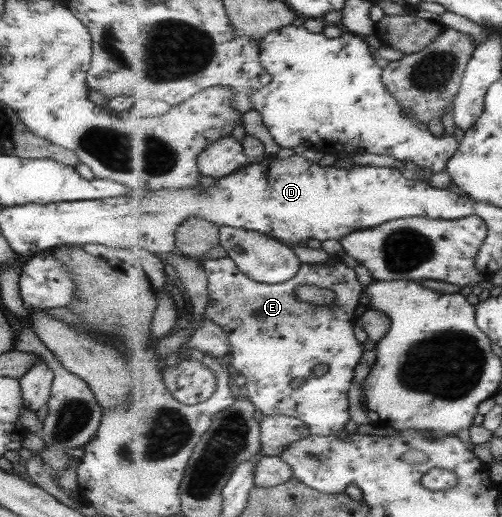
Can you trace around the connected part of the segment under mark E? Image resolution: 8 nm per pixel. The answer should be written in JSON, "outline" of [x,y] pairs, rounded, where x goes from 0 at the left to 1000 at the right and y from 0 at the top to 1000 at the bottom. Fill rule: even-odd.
{"outline":[[[456,495],[432,501],[412,499],[402,515],[408,518],[414,532],[414,559],[420,563],[418,586],[420,590],[428,590],[428,594],[434,594],[432,598],[412,598],[412,609],[408,609],[408,613],[438,627],[438,631],[446,636],[446,642],[454,648],[462,667],[458,696],[468,716],[490,731],[490,768],[508,781],[508,787],[516,795],[516,803],[576,803],[580,807],[602,810],[618,828],[620,843],[631,841],[651,845],[659,841],[673,841],[675,834],[689,830],[691,820],[699,810],[695,805],[695,749],[703,745],[707,712],[715,706],[721,687],[725,685],[723,675],[727,675],[723,663],[719,663],[719,660],[707,652],[707,644],[703,644],[703,631],[711,625],[713,615],[711,596],[715,596],[715,588],[719,586],[715,578],[719,578],[719,567],[723,567],[723,551],[715,547],[715,540],[711,540],[711,532],[707,532],[703,518],[693,516],[683,503],[671,505],[671,513],[651,513],[651,509],[645,507],[639,507],[637,511],[608,509],[602,511],[594,530],[568,547],[516,547],[514,544],[500,540],[490,528],[484,528],[474,518],[474,511],[468,509],[468,503],[460,501]],[[598,551],[635,553],[665,563],[669,571],[669,588],[624,590],[622,586],[600,582],[590,569],[590,559]],[[639,702],[647,702],[653,714],[649,721],[631,729],[624,723],[624,710],[631,710],[631,706],[639,706]],[[592,729],[606,733],[606,739],[596,747],[596,750],[584,750],[580,749],[580,737],[584,737],[584,733],[592,733]]]}

